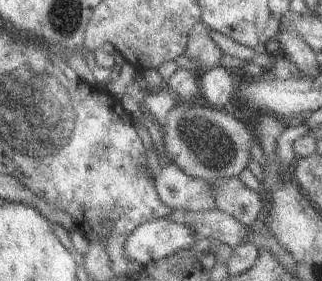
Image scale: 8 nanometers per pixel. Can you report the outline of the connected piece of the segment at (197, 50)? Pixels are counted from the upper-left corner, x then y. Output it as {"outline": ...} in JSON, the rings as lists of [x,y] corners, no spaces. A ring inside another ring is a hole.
{"outline":[[[198,21],[188,33],[188,43],[184,51],[184,57],[194,57],[202,65],[202,69],[218,67],[218,59],[222,55],[222,51],[208,37],[208,31],[210,29]]]}

